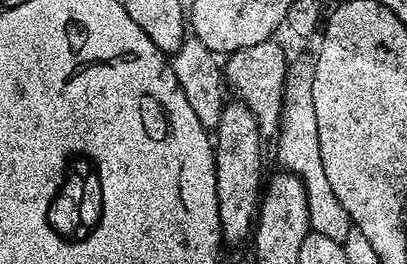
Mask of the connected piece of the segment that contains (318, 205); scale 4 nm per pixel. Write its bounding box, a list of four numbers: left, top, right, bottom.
[278,57,352,243]

